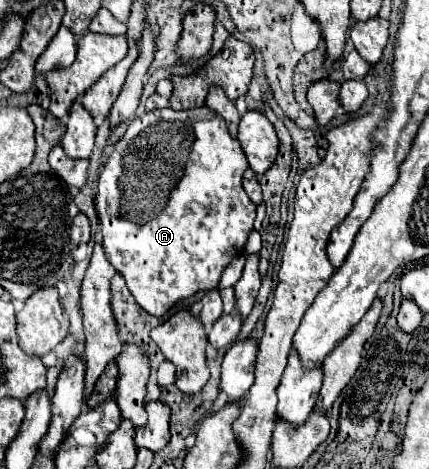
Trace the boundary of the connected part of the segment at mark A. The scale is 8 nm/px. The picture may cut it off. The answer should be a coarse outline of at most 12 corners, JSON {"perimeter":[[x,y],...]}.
{"perimeter":[[208,106],[128,124],[98,178],[108,262],[164,316],[218,288],[256,204]]}

